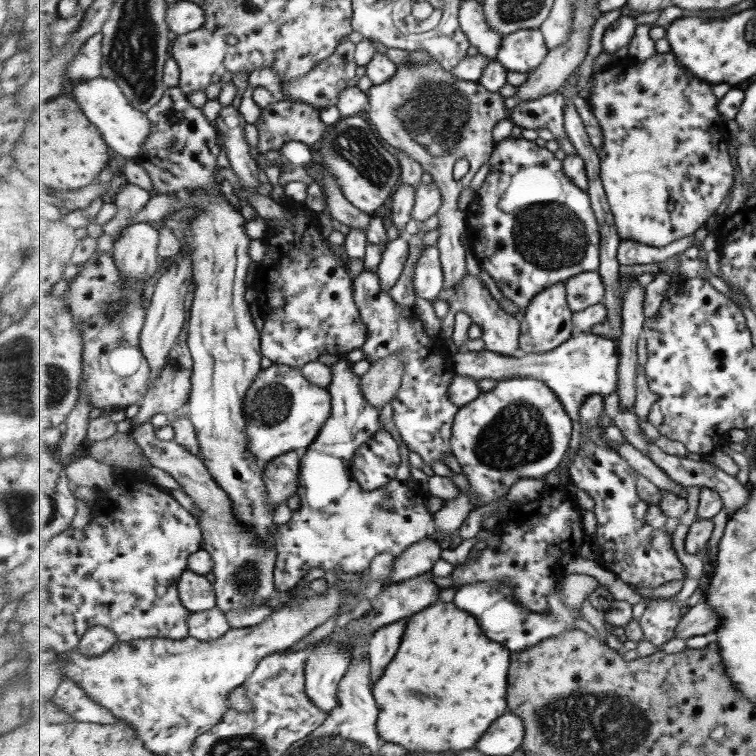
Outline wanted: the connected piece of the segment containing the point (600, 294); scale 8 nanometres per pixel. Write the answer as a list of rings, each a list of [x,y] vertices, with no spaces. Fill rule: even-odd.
[[[599,271],[576,274],[575,277],[569,278],[565,284],[568,303],[574,313],[601,304],[607,290]]]

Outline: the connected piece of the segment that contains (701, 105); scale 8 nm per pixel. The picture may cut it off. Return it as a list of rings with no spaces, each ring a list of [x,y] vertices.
[[[672,52],[657,53],[656,56],[648,58],[641,62],[623,62],[621,66],[605,68],[599,71],[599,74],[593,74],[590,80],[590,93],[586,101],[592,114],[598,120],[600,125],[603,143],[600,150],[601,158],[601,179],[606,191],[607,200],[609,201],[611,212],[615,218],[617,232],[622,239],[626,241],[635,241],[648,244],[649,246],[663,247],[671,245],[682,238],[694,235],[699,228],[708,228],[713,218],[720,213],[720,210],[727,203],[729,190],[733,188],[733,162],[729,156],[729,141],[725,140],[725,121],[721,112],[717,110],[719,98],[713,94],[711,83],[693,75],[687,76],[687,69],[679,68],[679,58]]]

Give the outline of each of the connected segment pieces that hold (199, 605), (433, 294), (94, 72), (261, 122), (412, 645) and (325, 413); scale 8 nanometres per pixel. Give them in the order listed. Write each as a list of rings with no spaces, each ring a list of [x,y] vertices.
[[[185,570],[179,580],[180,597],[192,613],[211,610],[218,606],[214,583],[211,584],[205,575]]]
[[[427,245],[414,270],[417,297],[435,302],[444,290],[444,270],[437,245]]]
[[[100,32],[87,40],[80,53],[70,62],[68,78],[82,81],[102,76],[103,38],[105,35]]]
[[[275,101],[272,105],[261,110],[256,120],[258,129],[258,150],[260,154],[267,154],[271,151],[279,151],[285,144],[291,141],[299,141],[307,144],[311,149],[319,146],[320,140],[325,136],[327,124],[319,118],[320,109],[309,104],[290,101]]]
[[[453,602],[429,605],[411,618],[403,636],[401,650],[387,666],[387,674],[372,686],[381,706],[377,730],[385,742],[401,744],[409,752],[447,752],[473,748],[491,724],[507,712],[507,672],[511,668],[511,652],[499,642],[489,640],[479,622],[469,612],[459,610]]]
[[[272,363],[261,369],[252,382],[244,408],[248,417],[249,451],[266,463],[291,451],[303,452],[320,437],[324,424],[332,416],[332,393],[328,387],[309,382],[301,369]]]

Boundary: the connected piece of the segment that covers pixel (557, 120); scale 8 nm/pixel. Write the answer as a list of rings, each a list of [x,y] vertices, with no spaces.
[[[555,91],[535,100],[521,101],[510,111],[509,118],[523,129],[547,128],[559,144],[568,138],[565,128],[566,108],[566,96]]]

